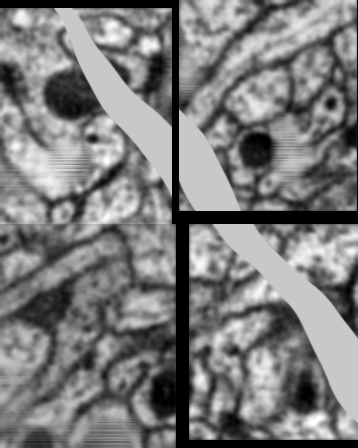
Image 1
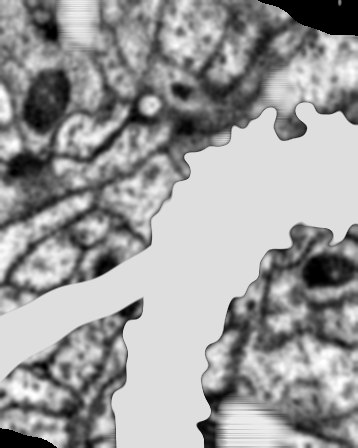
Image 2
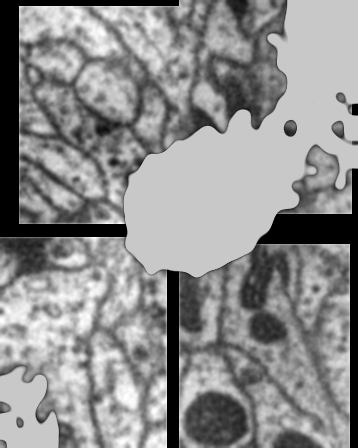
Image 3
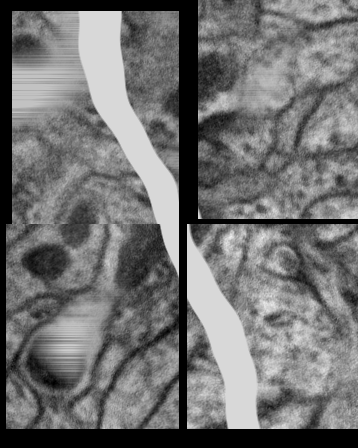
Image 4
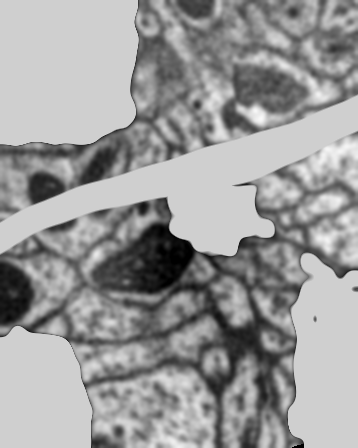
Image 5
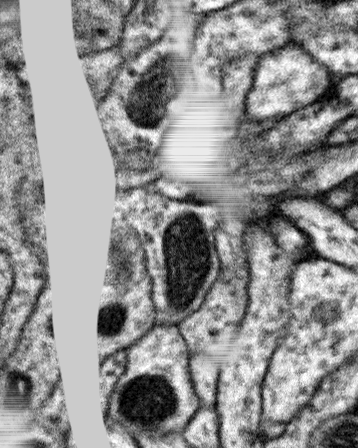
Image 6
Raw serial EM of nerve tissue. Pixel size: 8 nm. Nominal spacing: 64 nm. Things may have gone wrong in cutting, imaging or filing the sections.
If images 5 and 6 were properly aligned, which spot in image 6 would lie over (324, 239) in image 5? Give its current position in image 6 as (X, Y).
(270, 105)

